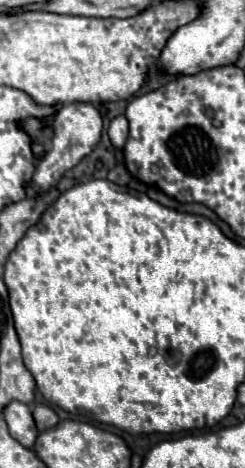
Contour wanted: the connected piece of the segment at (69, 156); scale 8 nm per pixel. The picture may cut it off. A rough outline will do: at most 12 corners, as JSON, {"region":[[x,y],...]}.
{"region":[[64,104],[28,196],[58,184],[102,136],[96,104]]}

